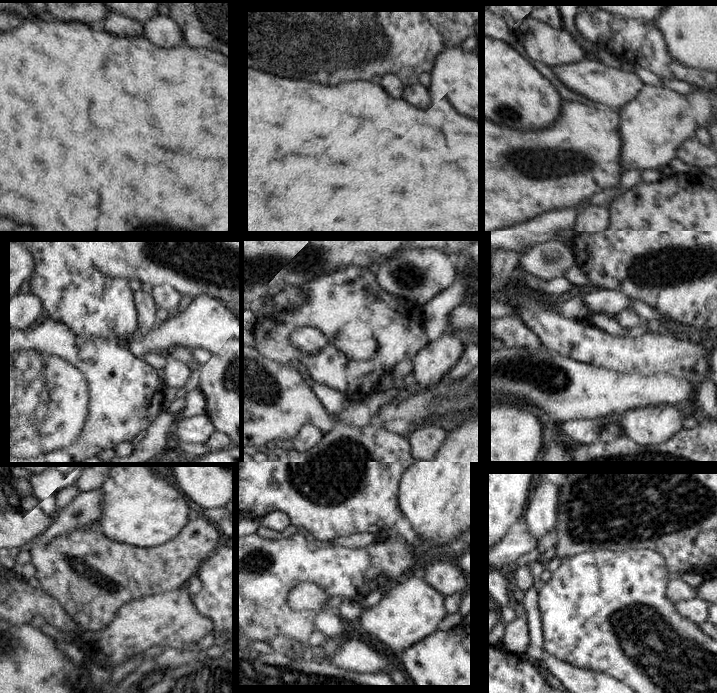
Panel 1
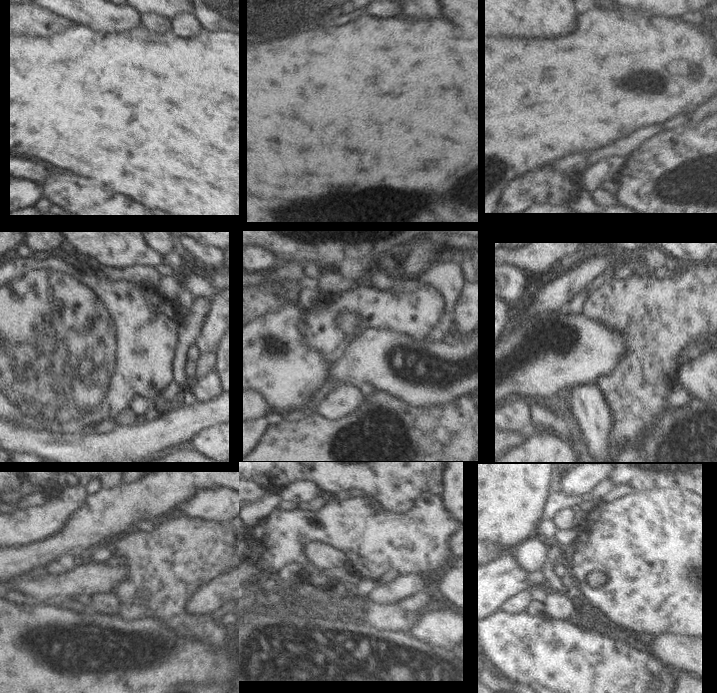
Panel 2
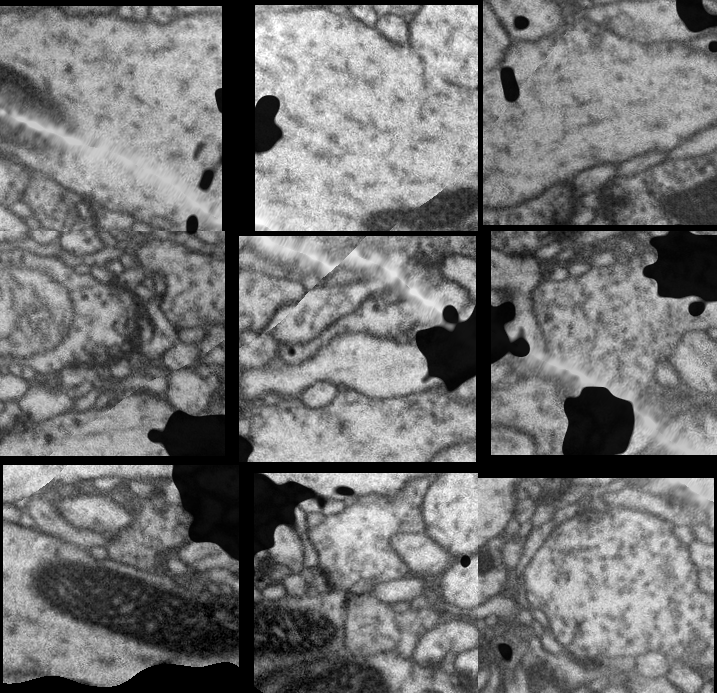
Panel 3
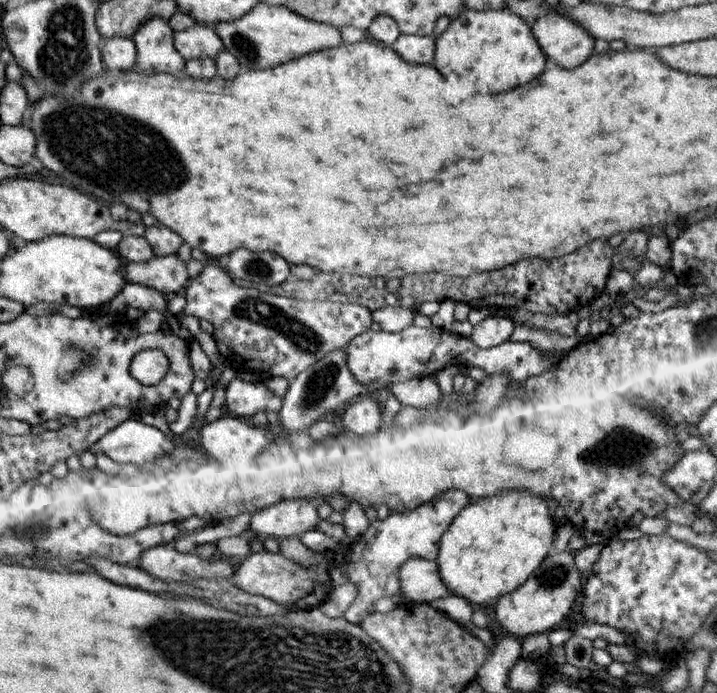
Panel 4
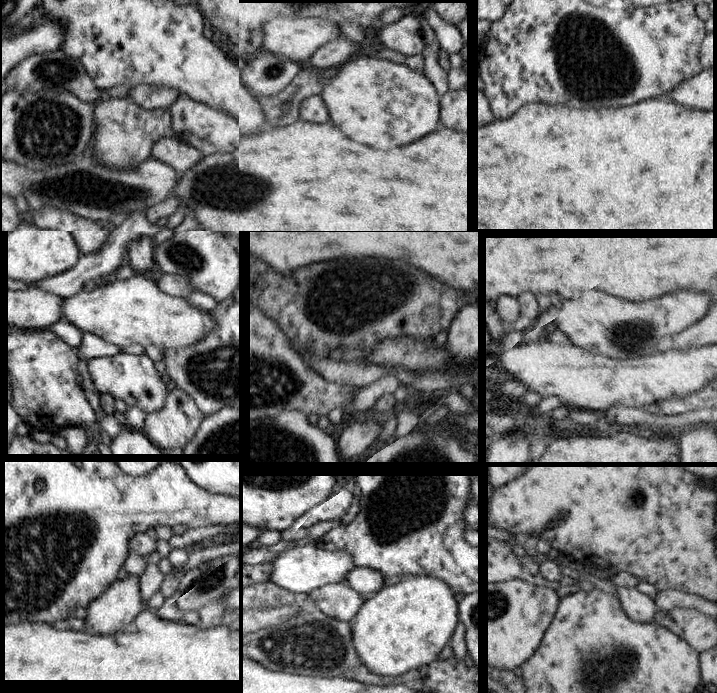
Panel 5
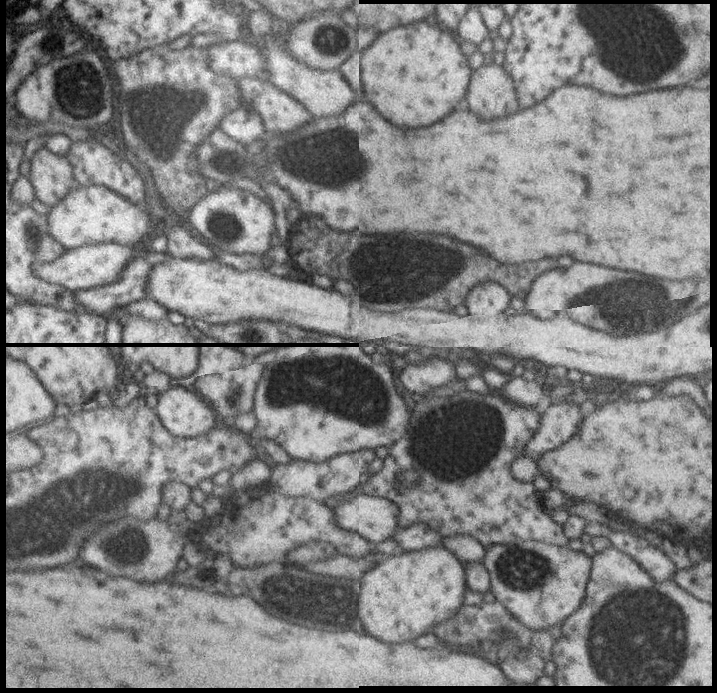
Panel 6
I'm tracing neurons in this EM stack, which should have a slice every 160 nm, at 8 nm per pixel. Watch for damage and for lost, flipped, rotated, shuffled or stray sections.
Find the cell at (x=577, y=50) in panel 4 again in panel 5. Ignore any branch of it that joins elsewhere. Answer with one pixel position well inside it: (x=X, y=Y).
(x=460, y=111)

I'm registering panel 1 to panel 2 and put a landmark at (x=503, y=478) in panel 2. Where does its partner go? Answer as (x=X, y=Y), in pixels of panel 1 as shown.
(x=453, y=496)

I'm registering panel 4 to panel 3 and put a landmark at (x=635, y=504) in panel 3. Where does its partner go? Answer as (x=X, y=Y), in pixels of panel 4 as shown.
(x=683, y=518)

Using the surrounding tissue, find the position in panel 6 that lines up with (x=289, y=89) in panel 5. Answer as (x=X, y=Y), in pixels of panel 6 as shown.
(x=344, y=48)

